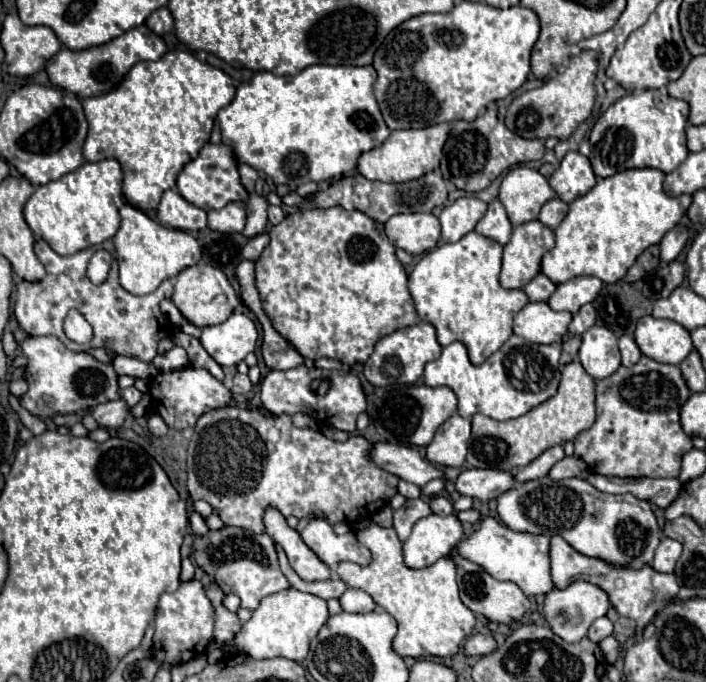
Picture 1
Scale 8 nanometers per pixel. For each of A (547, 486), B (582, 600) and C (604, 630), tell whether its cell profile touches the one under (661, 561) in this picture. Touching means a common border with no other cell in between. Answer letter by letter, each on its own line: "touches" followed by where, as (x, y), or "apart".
A: touches (655, 550)
B: apart
C: apart

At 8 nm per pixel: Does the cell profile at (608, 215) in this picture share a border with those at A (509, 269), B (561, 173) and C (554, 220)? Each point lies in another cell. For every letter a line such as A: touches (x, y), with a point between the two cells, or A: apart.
A: touches (548, 250)
B: touches (586, 192)
C: touches (563, 217)

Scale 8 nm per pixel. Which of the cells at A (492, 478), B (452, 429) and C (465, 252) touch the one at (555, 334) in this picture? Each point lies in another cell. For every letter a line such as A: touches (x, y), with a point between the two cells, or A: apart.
A: apart
B: apart
C: touches (515, 315)

